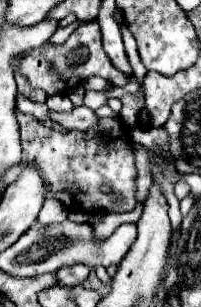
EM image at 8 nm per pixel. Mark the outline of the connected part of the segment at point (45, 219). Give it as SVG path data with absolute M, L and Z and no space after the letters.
M46 200L46 204L42 206L42 214L38 218L38 222L42 224L54 224L54 222L62 222L68 216L68 208L58 202L58 200Z

